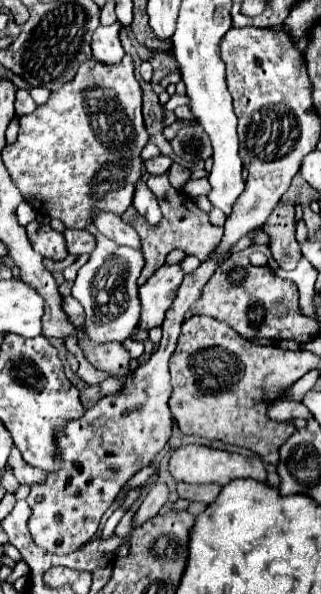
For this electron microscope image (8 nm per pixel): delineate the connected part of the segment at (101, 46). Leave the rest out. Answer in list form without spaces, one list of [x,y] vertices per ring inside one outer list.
[[[114,22],[110,26],[98,26],[92,38],[92,54],[96,60],[102,60],[104,64],[118,64],[124,56],[124,48],[120,44],[120,30],[122,22]]]

